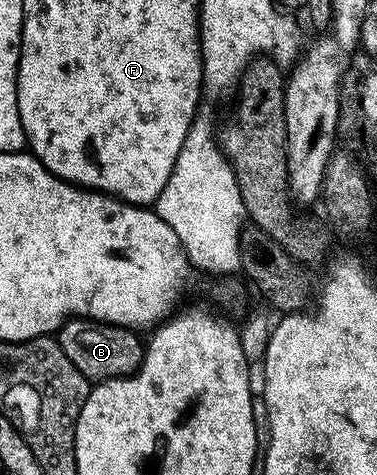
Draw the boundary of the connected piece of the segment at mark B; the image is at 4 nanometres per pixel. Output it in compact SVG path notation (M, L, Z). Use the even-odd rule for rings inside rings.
M70 317L69 321L56 331L55 337L59 348L63 348L67 360L71 360L71 364L75 364L75 368L79 368L79 372L83 372L83 376L90 384L106 382L112 378L125 378L129 374L134 374L141 367L141 361L145 355L146 343L138 331L129 330L126 326L112 326L106 322L95 322L91 318Z

